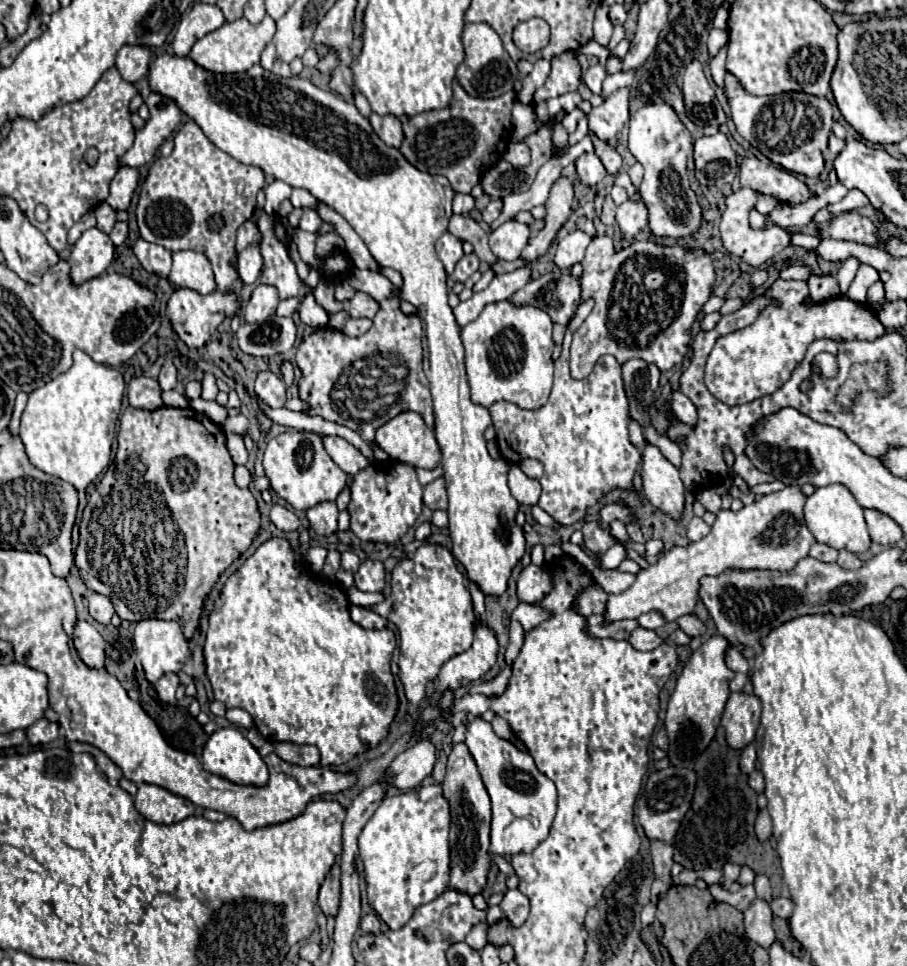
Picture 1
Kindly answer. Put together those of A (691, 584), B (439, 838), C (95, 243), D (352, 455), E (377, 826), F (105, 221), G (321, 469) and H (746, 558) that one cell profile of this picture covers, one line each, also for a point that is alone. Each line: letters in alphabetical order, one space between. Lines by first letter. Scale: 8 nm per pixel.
A H
B E
C
D
F
G

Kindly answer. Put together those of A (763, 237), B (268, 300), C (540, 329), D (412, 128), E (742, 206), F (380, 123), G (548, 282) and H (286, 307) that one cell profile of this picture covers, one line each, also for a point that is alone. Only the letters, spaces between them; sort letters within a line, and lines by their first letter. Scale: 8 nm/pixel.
A E
B
C
D
F
G
H

